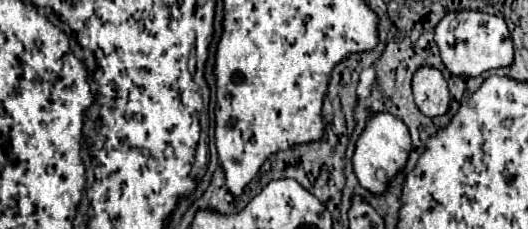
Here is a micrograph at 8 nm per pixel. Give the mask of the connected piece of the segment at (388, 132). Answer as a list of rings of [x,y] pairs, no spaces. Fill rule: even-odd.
[[[373,113],[367,121],[367,127],[363,129],[363,133],[359,135],[355,143],[353,169],[359,183],[375,195],[383,193],[387,187],[387,181],[393,179],[393,175],[399,169],[403,169],[409,157],[409,151],[411,151],[411,137],[409,137],[407,125],[391,113]]]

